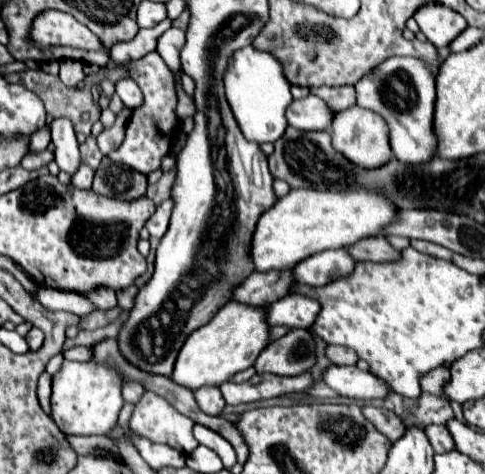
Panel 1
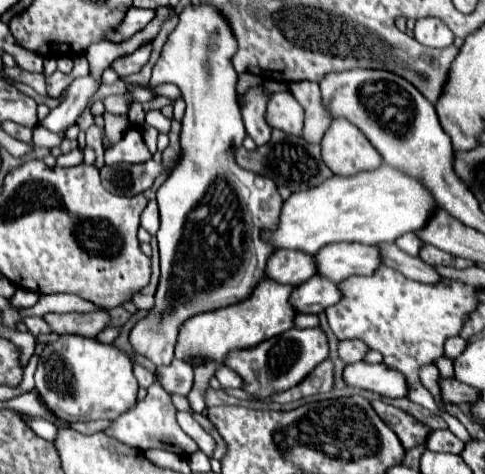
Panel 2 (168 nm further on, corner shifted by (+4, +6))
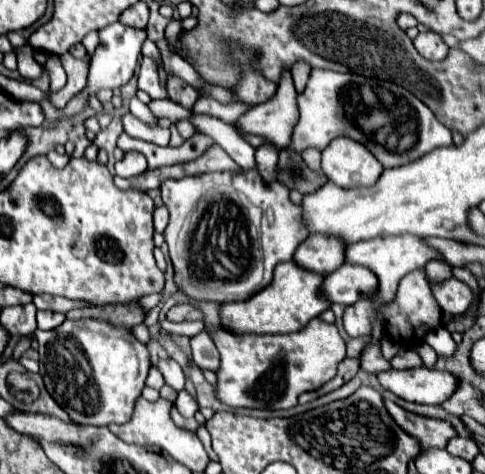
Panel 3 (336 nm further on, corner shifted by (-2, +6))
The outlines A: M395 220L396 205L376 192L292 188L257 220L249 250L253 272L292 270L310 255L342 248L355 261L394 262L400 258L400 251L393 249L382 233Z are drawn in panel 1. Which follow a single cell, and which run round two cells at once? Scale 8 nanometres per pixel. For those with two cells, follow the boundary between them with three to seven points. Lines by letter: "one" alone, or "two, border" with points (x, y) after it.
A: two, border (382, 234), (364, 237), (351, 245), (343, 247)

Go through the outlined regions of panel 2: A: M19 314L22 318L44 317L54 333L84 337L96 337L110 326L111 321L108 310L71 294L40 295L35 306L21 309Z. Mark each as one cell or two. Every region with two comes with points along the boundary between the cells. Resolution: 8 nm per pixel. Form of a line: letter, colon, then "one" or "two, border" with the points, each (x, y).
A: two, border (99, 308), (84, 312), (51, 311), (43, 316)

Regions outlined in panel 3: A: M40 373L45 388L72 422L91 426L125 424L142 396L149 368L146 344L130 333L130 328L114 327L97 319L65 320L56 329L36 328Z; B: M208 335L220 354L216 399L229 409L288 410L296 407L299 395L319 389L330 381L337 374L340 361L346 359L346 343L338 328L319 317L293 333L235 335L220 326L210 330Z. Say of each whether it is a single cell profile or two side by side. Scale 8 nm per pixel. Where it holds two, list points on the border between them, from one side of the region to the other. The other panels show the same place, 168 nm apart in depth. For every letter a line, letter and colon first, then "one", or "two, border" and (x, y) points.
A: one
B: one

